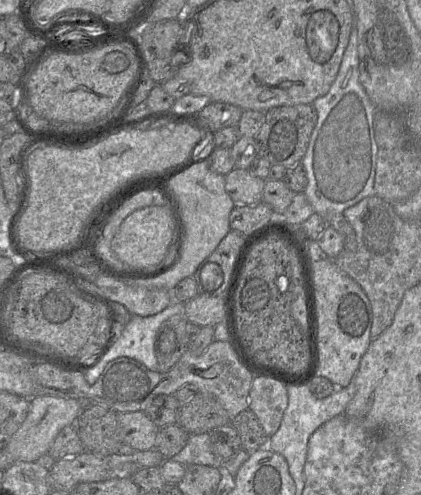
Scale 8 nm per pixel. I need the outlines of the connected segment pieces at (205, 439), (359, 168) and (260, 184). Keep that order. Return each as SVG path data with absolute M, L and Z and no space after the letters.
M208 433L189 435L184 448L169 460L182 465L197 464L218 468L221 463L212 452Z
M353 15L350 40L337 76L328 93L312 103L317 112L317 123L301 161L308 180L304 194L313 211L322 216L327 224L332 215L343 213L363 198L375 194L377 144L374 116L377 108L359 81L357 45L357 29Z
M234 168L225 176L226 191L235 206L256 205L262 201L265 180L252 175L249 169Z

